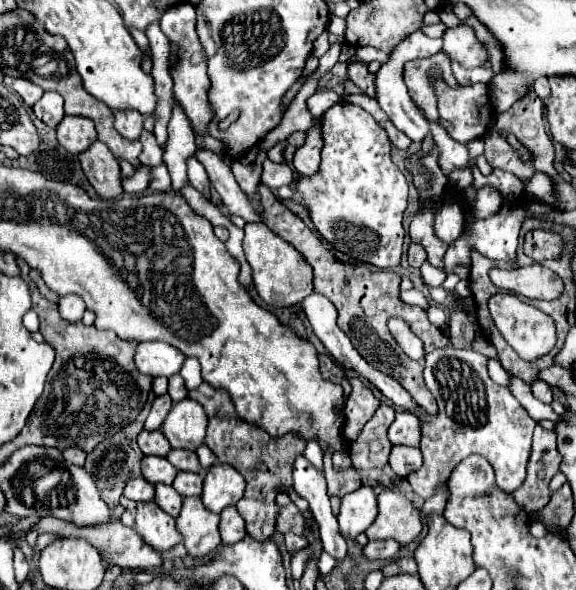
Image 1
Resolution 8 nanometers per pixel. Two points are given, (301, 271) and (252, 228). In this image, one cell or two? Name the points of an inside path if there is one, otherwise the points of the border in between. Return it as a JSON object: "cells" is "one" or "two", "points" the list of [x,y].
{"cells":"one","points":[[289,255]]}

